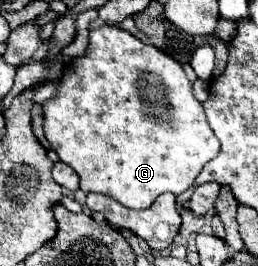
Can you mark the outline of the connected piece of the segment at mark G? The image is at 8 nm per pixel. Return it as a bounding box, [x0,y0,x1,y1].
[43,24,219,210]

